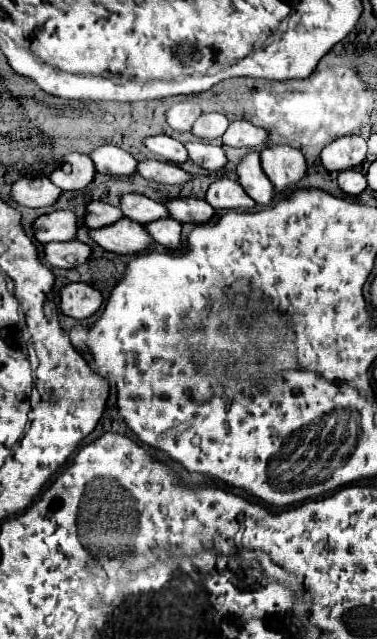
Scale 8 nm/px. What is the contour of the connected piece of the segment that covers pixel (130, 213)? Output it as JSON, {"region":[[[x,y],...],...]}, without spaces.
{"region":[[[138,193],[124,195],[122,203],[120,203],[120,209],[124,211],[124,215],[128,219],[134,219],[142,225],[170,217],[168,209],[162,203],[156,203],[156,201],[144,197],[144,195],[138,195]]]}

